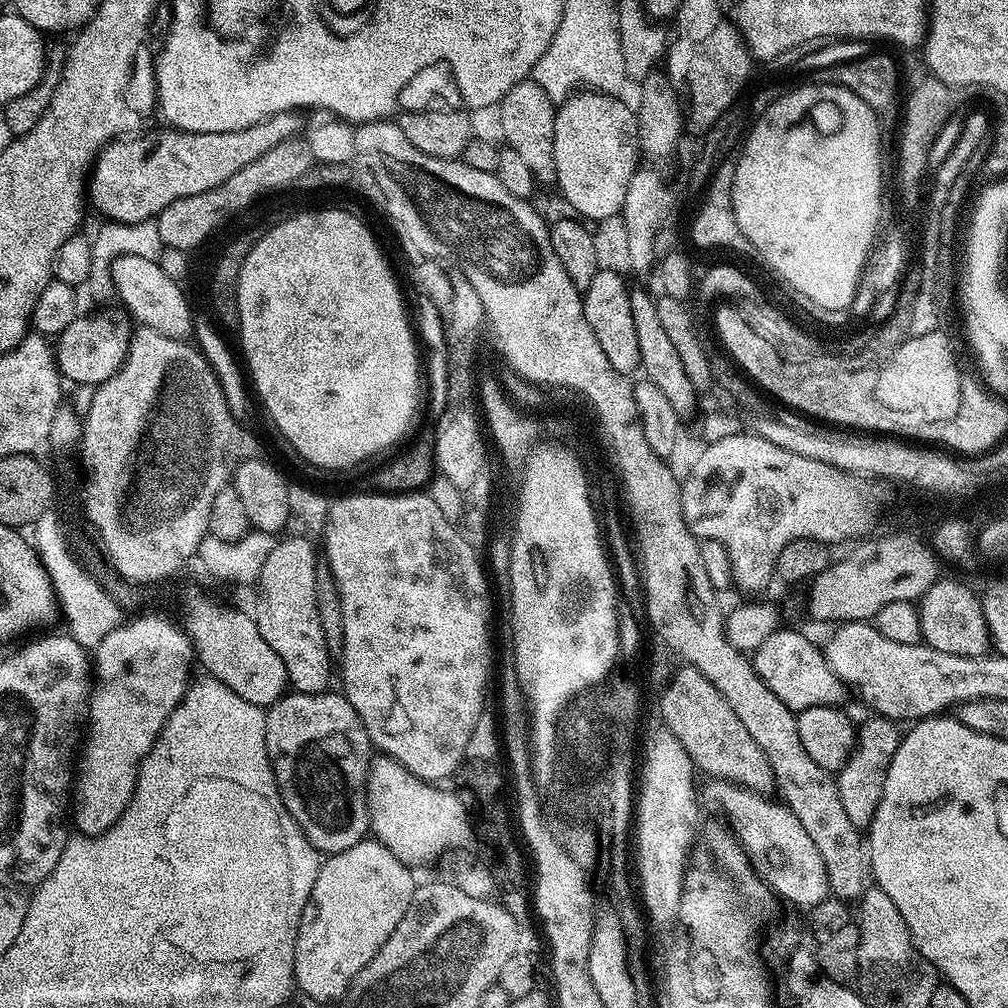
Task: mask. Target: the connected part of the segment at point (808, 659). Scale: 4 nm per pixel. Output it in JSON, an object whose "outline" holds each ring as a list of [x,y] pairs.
{"outline":[[[784,626],[770,634],[754,651],[751,662],[761,682],[771,692],[778,694],[778,698],[782,698],[782,702],[786,702],[786,706],[795,713],[810,706],[843,705],[845,684],[832,673],[823,651],[792,628]]]}

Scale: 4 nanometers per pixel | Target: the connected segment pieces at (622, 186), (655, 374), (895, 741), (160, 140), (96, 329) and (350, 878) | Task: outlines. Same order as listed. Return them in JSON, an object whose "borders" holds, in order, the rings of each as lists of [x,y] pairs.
{"borders":[[[[581,90],[569,96],[556,110],[555,187],[559,195],[570,202],[575,215],[588,222],[623,213],[626,186],[630,186],[630,178],[634,178],[642,160],[640,121],[633,105],[631,108],[620,99],[616,94]]],[[[633,287],[629,291],[628,298],[630,315],[634,318],[634,331],[638,338],[638,354],[643,375],[650,382],[654,382],[654,386],[658,386],[658,390],[662,390],[662,394],[670,402],[674,414],[678,414],[682,418],[692,415],[695,417],[697,415],[698,389],[690,382],[690,377],[686,375],[686,370],[683,369],[682,362],[678,359],[678,353],[674,351],[674,345],[670,343],[670,338],[662,327],[662,322],[658,319],[657,297],[651,296],[644,288]]],[[[879,714],[869,715],[869,720],[856,729],[856,744],[852,747],[850,758],[840,771],[835,773],[838,786],[838,798],[842,798],[842,807],[850,822],[861,830],[872,825],[874,814],[878,810],[878,802],[882,802],[882,790],[886,786],[886,774],[890,770],[890,762],[898,750],[902,739],[902,728],[895,720],[889,720]]],[[[301,111],[283,112],[262,123],[242,130],[225,132],[145,131],[131,138],[121,138],[104,145],[90,169],[86,196],[105,221],[114,224],[137,224],[160,215],[170,202],[190,198],[214,186],[222,186],[226,178],[234,178],[238,170],[250,166],[267,151],[286,140],[297,137],[306,124]]],[[[96,312],[93,316],[77,315],[66,330],[62,330],[54,344],[56,367],[65,381],[97,386],[106,382],[123,365],[128,354],[130,328],[108,312]]],[[[365,838],[354,846],[350,846],[350,850],[342,850],[341,852],[333,852],[321,863],[318,870],[318,878],[314,882],[314,890],[308,899],[308,905],[304,908],[304,913],[300,919],[298,926],[298,938],[294,946],[294,970],[296,974],[296,988],[304,991],[312,1000],[317,1000],[320,1004],[332,1004],[343,1001],[347,996],[349,988],[352,987],[352,981],[356,979],[356,975],[368,965],[374,958],[374,954],[378,954],[378,950],[382,950],[382,942],[386,942],[386,938],[390,938],[390,934],[394,934],[394,926],[398,926],[398,922],[402,922],[402,914],[406,914],[406,906],[410,906],[410,898],[416,893],[418,880],[412,877],[413,869],[407,864],[403,864],[398,857],[390,854],[390,850],[386,845],[380,843],[375,838]]]]}

